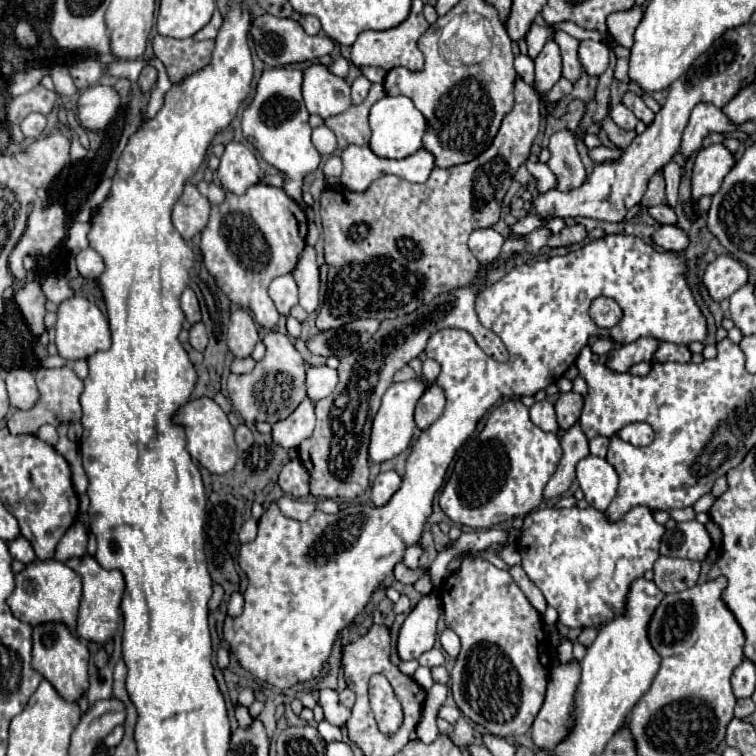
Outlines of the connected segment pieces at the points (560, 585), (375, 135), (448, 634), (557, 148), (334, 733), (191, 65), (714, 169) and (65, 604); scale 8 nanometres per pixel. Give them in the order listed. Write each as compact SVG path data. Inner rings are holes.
M546 506L524 516L520 528L518 552L522 556L522 568L528 578L542 590L548 606L558 610L558 622L568 628L602 626L624 610L626 594L634 578L652 570L660 556L660 540L666 528L652 518L650 508L636 506L620 520L610 522L604 512L596 508L554 508Z
M384 96L370 108L370 148L382 158L406 158L422 148L422 136L426 132L426 118L414 108L408 96Z
M446 628L446 630L440 634L440 644L442 644L442 648L450 654L452 660L458 658L458 654L460 654L460 638L458 638L456 632L452 632L452 630Z
M564 128L556 134L552 134L548 148L552 152L552 158L548 160L548 168L558 178L558 190L570 192L574 188L580 188L588 176L584 172L578 152L576 152L574 132Z
M326 718L322 722L318 722L318 732L320 736L326 740L326 742L332 742L332 740L340 740L342 738L342 732L338 726L332 726Z
M166 36L154 38L154 56L158 56L168 72L172 84L180 84L184 78L200 72L210 64L214 40L196 42L194 38L176 40Z
M712 144L698 150L692 168L692 200L700 196L712 196L720 188L724 174L734 166L736 158L724 144Z
M44 560L44 562L32 562L26 566L24 572L16 574L16 590L8 598L8 606L12 614L30 624L48 624L48 622L62 622L70 628L72 634L76 634L76 614L82 598L82 578L68 568L64 562L56 560Z

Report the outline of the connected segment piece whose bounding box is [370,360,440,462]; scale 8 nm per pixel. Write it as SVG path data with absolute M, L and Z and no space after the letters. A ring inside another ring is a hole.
M424 360L422 362L422 376L406 380L406 382L396 382L392 384L384 398L382 398L382 406L374 418L372 424L372 438L370 438L370 460L374 462L384 462L390 460L394 456L398 456L400 452L404 452L412 440L414 434L414 406L418 402L418 398L424 394L426 386L434 384L436 378L440 374L440 364L436 360Z

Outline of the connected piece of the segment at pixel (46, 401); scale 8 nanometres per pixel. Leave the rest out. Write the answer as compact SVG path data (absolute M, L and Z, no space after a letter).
M70 366L62 368L38 368L36 384L40 398L30 410L16 410L8 416L8 430L12 434L36 434L42 424L54 424L64 418L64 422L80 422L80 394L84 382L74 374Z

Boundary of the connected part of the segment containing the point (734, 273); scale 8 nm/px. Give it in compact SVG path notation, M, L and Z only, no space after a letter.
M720 254L712 264L708 264L704 274L704 284L714 300L730 298L740 286L748 282L748 268L730 254Z

